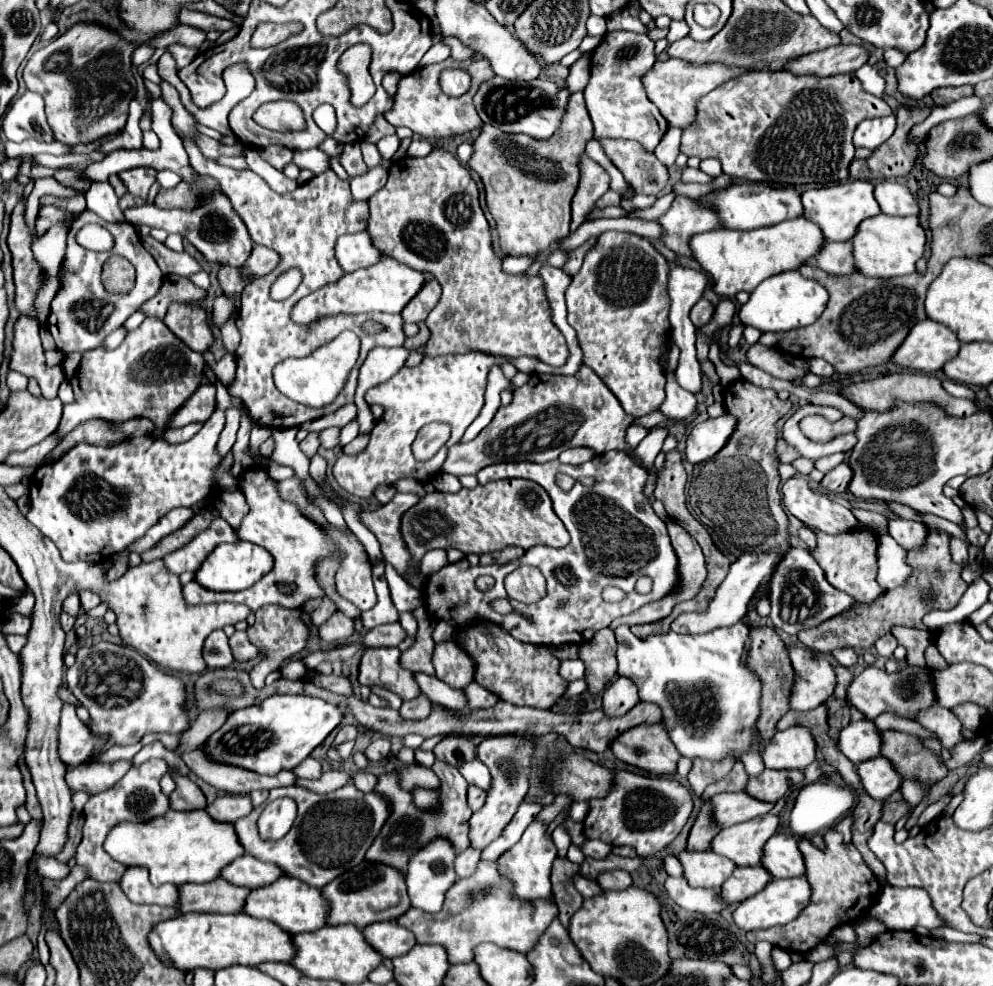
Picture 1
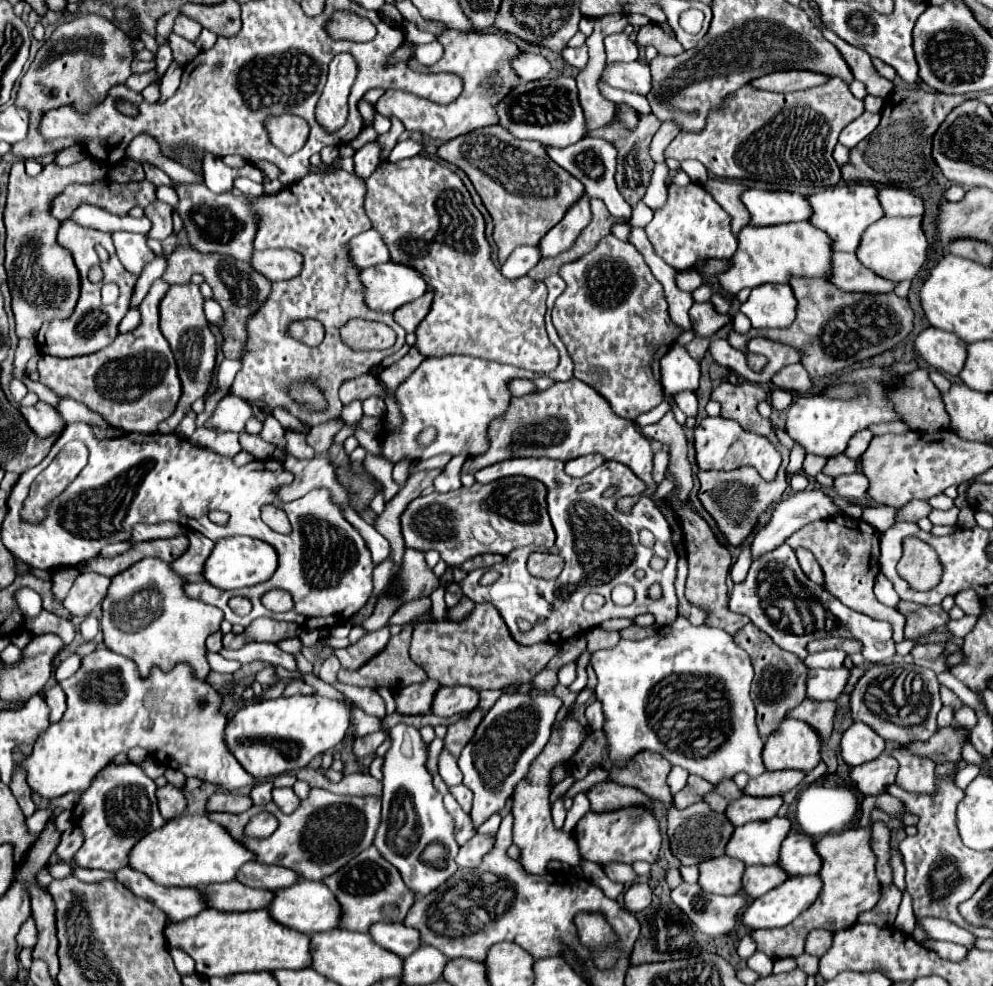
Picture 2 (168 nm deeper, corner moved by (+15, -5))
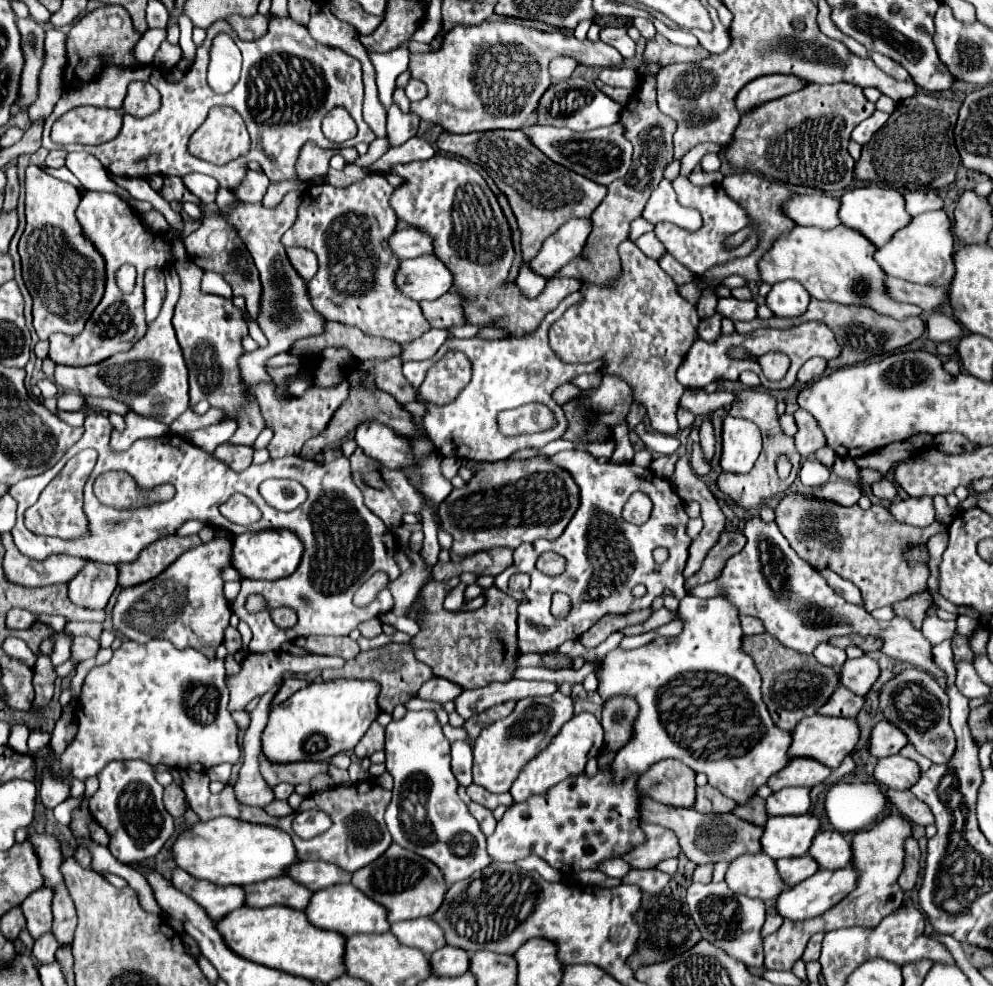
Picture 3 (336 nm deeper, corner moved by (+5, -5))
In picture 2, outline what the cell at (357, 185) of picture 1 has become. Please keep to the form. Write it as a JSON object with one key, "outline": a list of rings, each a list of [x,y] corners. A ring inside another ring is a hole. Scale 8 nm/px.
{"outline":[[[377,139],[365,143],[359,151],[355,151],[353,161],[355,161],[355,175],[367,179],[381,163],[381,145],[377,143]]]}

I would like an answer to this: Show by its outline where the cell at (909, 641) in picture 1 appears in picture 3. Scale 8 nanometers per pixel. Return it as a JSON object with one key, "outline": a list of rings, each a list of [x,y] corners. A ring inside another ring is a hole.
{"outline":[[[797,493],[783,497],[775,509],[775,515],[775,523],[797,551],[797,555],[809,565],[829,567],[839,577],[857,585],[863,595],[863,607],[867,611],[893,605],[895,601],[927,589],[929,569],[923,565],[909,565],[903,559],[903,547],[909,543],[927,543],[931,535],[945,531],[945,527],[937,521],[923,529],[897,523],[881,505],[873,505],[865,511],[859,505],[841,507],[829,501],[811,501],[807,495]]]}

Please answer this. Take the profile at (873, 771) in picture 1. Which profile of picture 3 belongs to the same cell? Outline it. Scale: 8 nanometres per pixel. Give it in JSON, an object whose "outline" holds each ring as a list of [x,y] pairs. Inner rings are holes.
{"outline":[[[897,755],[879,759],[873,771],[875,783],[883,785],[885,789],[895,789],[895,791],[905,791],[913,787],[913,783],[919,779],[919,765],[911,759]]]}

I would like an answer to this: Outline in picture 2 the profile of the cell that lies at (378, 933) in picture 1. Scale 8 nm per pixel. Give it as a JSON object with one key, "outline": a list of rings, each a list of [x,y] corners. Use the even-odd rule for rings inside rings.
{"outline":[[[377,923],[371,927],[369,933],[375,939],[375,943],[397,953],[403,959],[421,947],[419,931],[403,923]]]}

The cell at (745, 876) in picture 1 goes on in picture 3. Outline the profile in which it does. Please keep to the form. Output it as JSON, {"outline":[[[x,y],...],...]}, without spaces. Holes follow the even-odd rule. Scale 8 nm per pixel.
{"outline":[[[809,855],[795,857],[795,859],[779,859],[777,861],[777,871],[779,871],[779,875],[781,875],[781,879],[783,879],[783,883],[787,887],[795,887],[797,883],[811,877],[817,869],[819,869],[817,863]]]}

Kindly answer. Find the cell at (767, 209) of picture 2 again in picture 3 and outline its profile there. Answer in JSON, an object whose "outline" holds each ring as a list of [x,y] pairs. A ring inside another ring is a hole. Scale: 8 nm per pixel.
{"outline":[[[823,193],[795,195],[787,199],[787,203],[783,203],[781,207],[783,215],[787,215],[797,225],[811,225],[821,229],[831,229],[839,225],[837,209],[839,209],[839,201]]]}

